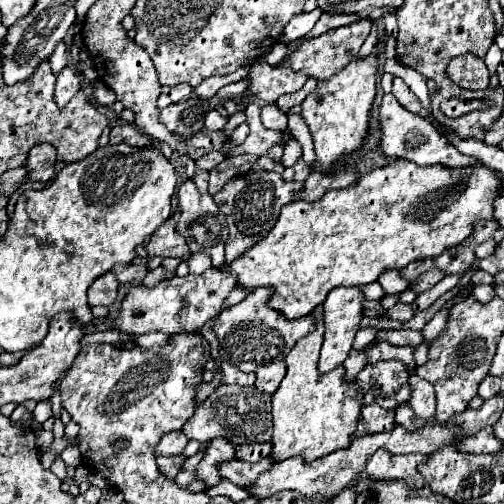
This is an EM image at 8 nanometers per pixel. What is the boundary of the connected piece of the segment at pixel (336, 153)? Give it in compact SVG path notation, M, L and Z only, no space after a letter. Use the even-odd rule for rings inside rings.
M373 53L365 59L353 59L327 81L319 81L319 89L301 103L301 117L313 135L317 163L325 171L331 171L341 157L353 155L363 147L369 135L369 117L375 101L375 75L377 59Z

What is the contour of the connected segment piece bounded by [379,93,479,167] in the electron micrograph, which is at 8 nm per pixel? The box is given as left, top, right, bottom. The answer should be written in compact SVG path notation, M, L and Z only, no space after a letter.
M391 93L383 95L381 107L379 107L379 119L381 119L381 131L383 131L381 149L389 157L403 157L403 159L415 161L417 165L441 163L445 167L465 167L471 163L479 163L477 159L461 155L427 119L407 111L401 103L397 103L397 99Z

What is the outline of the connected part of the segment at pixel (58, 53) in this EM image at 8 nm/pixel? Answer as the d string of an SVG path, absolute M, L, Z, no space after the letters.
M59 41L59 47L55 49L55 53L49 59L49 65L51 65L51 69L55 73L59 73L67 65L67 47L65 47L65 41Z

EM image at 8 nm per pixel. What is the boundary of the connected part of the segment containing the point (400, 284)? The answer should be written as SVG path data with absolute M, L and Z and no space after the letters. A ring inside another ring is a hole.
M383 271L383 275L379 275L377 281L381 283L381 287L387 295L397 295L409 287L409 283L403 281L403 277L397 271Z

